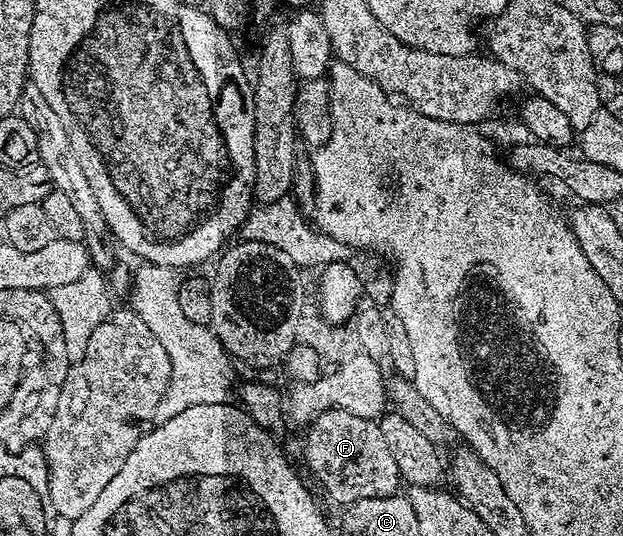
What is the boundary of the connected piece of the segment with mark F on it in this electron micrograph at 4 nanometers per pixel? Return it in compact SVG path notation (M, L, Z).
M323 411L305 431L304 463L334 502L347 505L366 497L390 497L401 490L398 465L373 420L354 417L349 411Z

